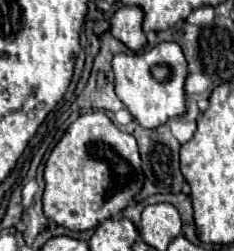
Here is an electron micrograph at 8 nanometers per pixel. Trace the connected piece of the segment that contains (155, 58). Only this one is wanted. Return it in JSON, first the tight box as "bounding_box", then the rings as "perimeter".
{"bounding_box":[112,42,188,128],"perimeter":[[[160,42],[146,54],[120,52],[112,60],[116,96],[124,102],[132,118],[144,128],[158,128],[164,122],[186,114],[186,92],[184,80],[188,76],[188,64],[182,54],[180,44]]]}

